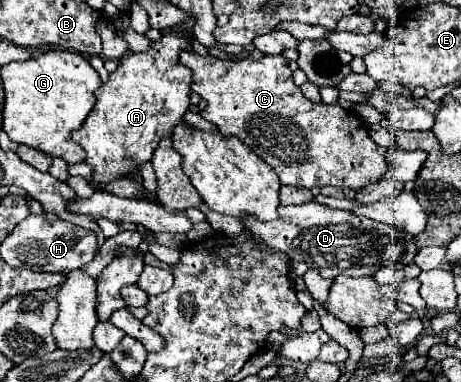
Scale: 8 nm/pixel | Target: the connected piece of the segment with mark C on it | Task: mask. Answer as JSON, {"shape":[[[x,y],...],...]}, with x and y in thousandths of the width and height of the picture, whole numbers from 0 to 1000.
{"shape":[[[416,131],[395,136],[395,168],[421,188],[416,236],[434,246],[451,277],[434,293],[438,309],[469,325],[473,340],[490,356],[516,356],[538,387],[547,387],[577,429],[586,429],[607,476],[620,487],[651,492],[698,492],[698,487],[738,487],[738,492],[790,492],[807,476],[820,476],[837,429],[837,393],[820,382],[790,319],[772,309],[772,298],[746,288],[733,272],[681,272],[655,251],[651,230],[633,215],[633,194],[620,173],[616,147],[573,147],[560,162],[534,152],[521,162],[477,157],[469,147],[434,147]]]}

